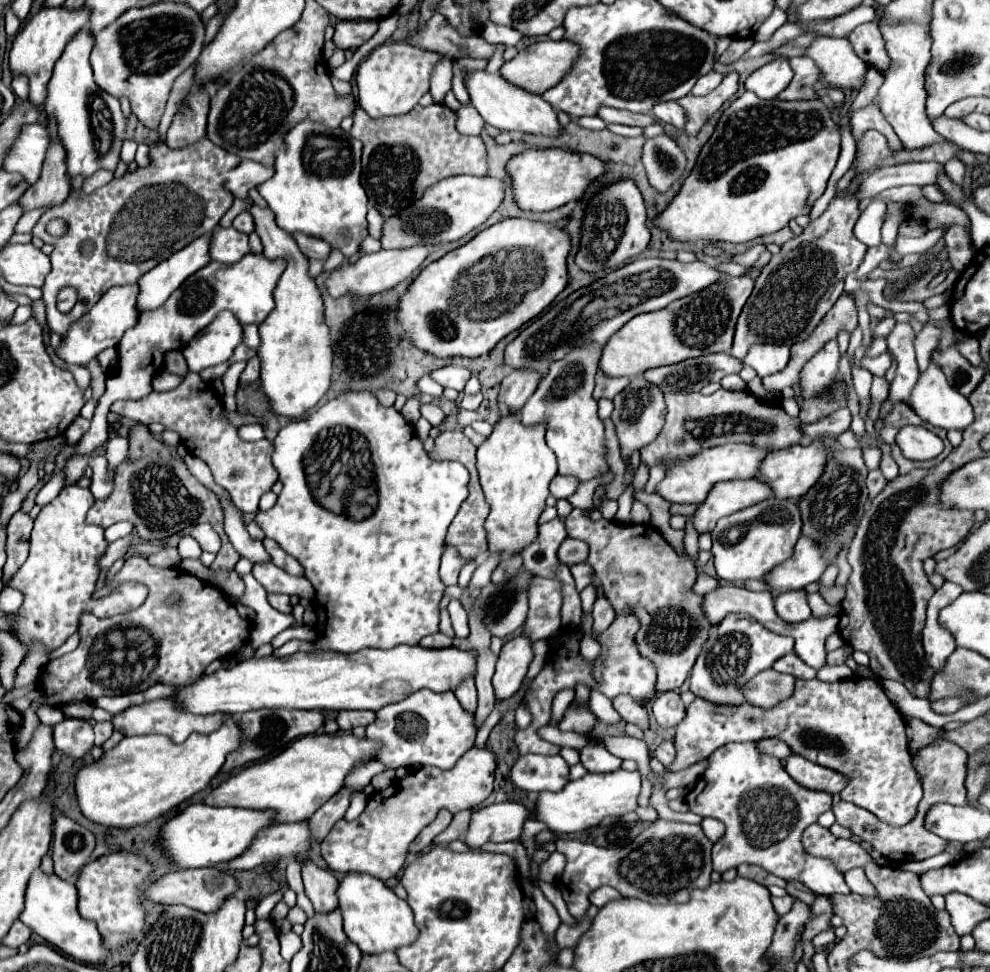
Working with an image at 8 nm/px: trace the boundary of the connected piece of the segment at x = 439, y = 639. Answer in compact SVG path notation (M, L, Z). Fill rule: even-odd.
M434 633L434 635L428 635L420 641L422 647L436 647L436 649L442 649L442 647L450 647L452 645L452 637L446 637L442 633Z

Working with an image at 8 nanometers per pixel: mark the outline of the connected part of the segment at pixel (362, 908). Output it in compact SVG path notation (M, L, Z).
M348 873L340 881L338 899L344 917L344 931L360 947L362 953L376 955L384 951L396 951L416 941L418 929L414 925L412 909L406 901L396 897L396 893L388 889L380 879L366 873Z

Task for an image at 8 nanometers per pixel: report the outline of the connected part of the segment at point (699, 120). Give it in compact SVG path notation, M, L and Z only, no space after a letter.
M732 71L710 95L706 97L688 95L676 101L686 111L686 127L684 127L686 133L696 135L698 129L706 125L706 121L724 105L724 101L728 101L736 93L736 89L738 89L738 73Z

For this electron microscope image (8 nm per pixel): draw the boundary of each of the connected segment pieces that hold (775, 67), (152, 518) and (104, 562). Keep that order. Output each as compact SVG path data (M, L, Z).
M778 57L770 63L766 63L764 67L756 69L746 81L744 87L748 91L754 91L758 97L762 99L774 99L780 91L784 91L788 87L788 83L792 81L792 67L788 65L788 59Z
M136 423L130 429L128 439L128 457L114 469L114 491L108 499L94 503L94 507L88 511L88 523L96 523L104 529L118 521L132 521L134 525L174 525L174 533L180 533L182 529L186 529L188 517L192 517L192 513L200 513L198 517L204 517L204 521L210 523L222 539L216 563L210 569L234 571L240 555L236 553L236 549L232 549L232 543L224 533L222 511L214 493L200 485L198 479L190 475L184 461L174 459L170 449L160 439L156 439L146 425Z
M124 537L124 539L118 539L118 541L110 543L108 549L106 549L106 553L104 553L104 557L100 557L100 561L98 561L98 569L104 571L104 569L108 569L116 559L124 557L130 543L132 543L132 537Z

